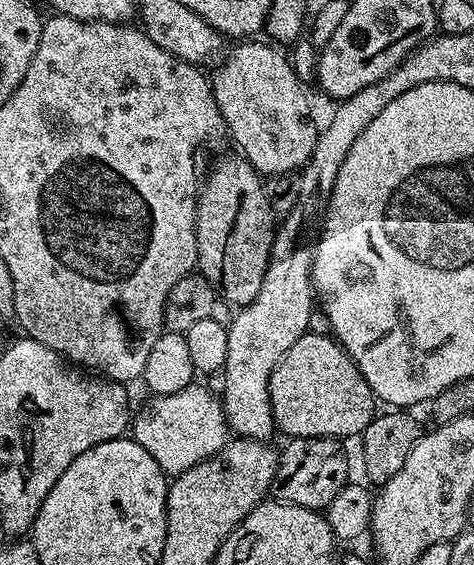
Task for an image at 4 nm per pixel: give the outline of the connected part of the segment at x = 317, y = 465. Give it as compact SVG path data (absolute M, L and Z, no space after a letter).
M293 438L286 444L287 447L282 447L275 473L274 497L301 508L326 511L327 505L349 482L344 443L338 438Z

